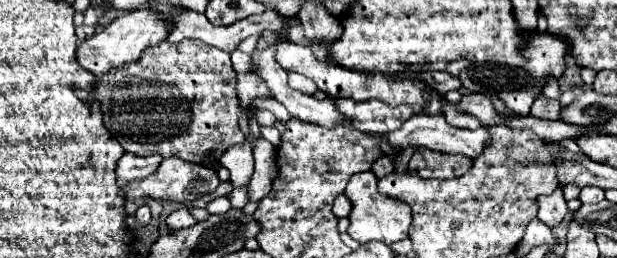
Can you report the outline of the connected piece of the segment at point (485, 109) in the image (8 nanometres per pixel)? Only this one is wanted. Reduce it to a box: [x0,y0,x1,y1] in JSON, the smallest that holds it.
[458,93,500,125]

